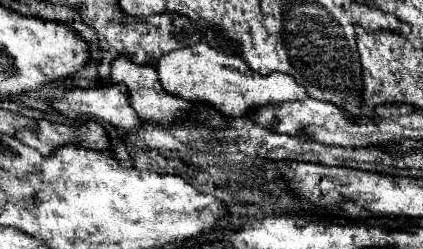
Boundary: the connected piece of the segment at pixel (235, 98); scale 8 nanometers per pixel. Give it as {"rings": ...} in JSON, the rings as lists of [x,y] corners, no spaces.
{"rings":[[[204,40],[194,46],[168,52],[154,66],[166,92],[172,92],[186,100],[208,102],[214,108],[220,108],[220,112],[224,112],[226,116],[244,116],[250,108],[308,98],[306,88],[302,84],[296,84],[292,76],[286,76],[282,72],[272,72],[268,76],[252,72],[252,68],[248,68],[248,64],[244,64],[240,56],[212,48]]]}

